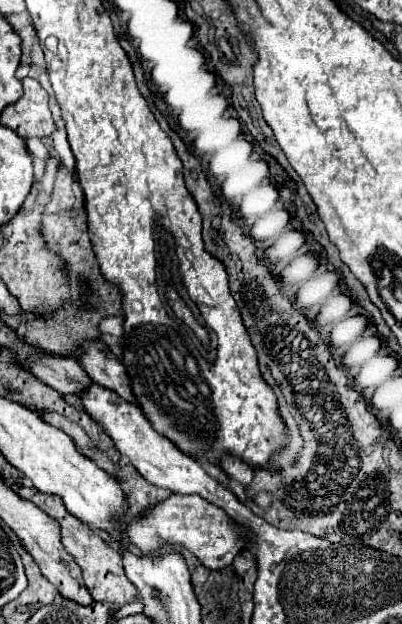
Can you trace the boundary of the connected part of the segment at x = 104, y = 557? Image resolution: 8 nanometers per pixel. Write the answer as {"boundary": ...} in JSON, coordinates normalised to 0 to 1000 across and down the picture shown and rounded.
{"boundary":[[[55,777],[45,784],[50,796],[70,800],[75,806],[85,806],[95,816],[104,816],[114,825],[124,825],[129,832],[139,832],[149,838],[149,857],[154,857],[154,873],[164,877],[164,883],[184,893],[184,899],[199,905],[204,912],[204,925],[209,934],[224,947],[224,954],[234,957],[234,963],[264,963],[294,973],[308,973],[318,966],[328,966],[328,960],[343,954],[343,947],[333,944],[333,938],[318,931],[313,918],[308,918],[308,905],[303,905],[303,893],[294,889],[294,883],[284,883],[249,857],[239,857],[224,845],[204,841],[204,835],[194,835],[184,825],[164,822],[154,803],[144,803],[144,796],[114,796],[114,790],[95,790],[95,784],[75,780],[75,777]]]}

